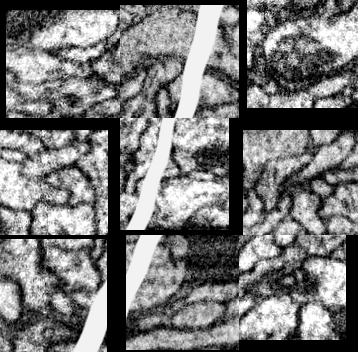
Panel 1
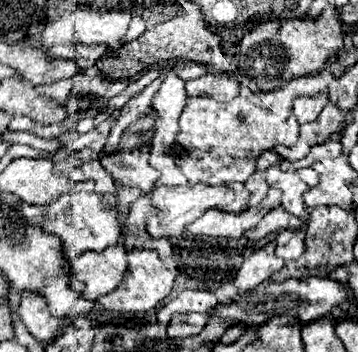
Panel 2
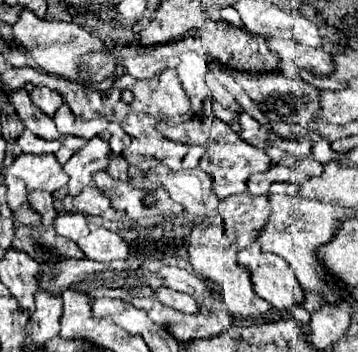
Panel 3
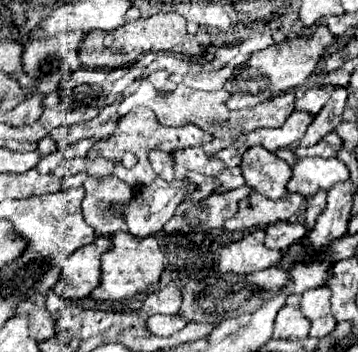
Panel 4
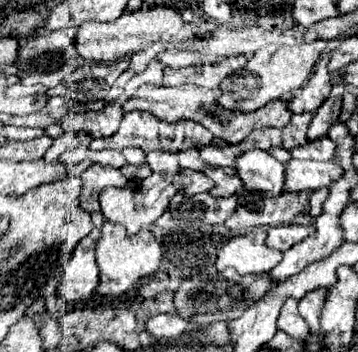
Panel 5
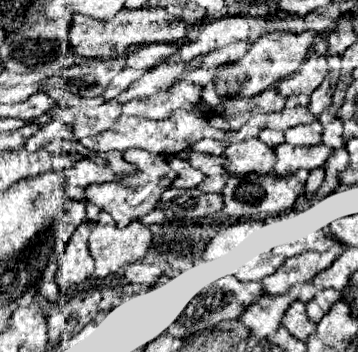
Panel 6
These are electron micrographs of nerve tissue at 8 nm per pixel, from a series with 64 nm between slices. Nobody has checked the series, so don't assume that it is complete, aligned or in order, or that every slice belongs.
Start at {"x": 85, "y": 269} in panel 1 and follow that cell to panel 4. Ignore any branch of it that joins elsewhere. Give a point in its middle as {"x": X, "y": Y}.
{"x": 82, "y": 275}

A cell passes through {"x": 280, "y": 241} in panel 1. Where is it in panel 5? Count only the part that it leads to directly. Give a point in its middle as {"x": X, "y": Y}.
{"x": 281, "y": 238}

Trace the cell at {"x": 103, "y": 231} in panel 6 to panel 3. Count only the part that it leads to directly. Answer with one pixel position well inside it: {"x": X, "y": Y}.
{"x": 211, "y": 252}

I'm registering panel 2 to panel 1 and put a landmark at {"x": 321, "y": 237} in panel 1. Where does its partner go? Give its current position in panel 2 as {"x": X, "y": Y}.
{"x": 328, "y": 253}

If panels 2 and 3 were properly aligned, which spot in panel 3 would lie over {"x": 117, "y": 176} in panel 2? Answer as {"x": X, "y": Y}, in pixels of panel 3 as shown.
{"x": 243, "y": 184}

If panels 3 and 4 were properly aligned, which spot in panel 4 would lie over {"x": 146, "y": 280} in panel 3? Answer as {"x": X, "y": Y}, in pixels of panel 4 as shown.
{"x": 208, "y": 299}

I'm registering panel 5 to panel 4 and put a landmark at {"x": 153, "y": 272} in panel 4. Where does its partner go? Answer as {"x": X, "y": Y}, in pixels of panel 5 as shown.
{"x": 154, "y": 267}

